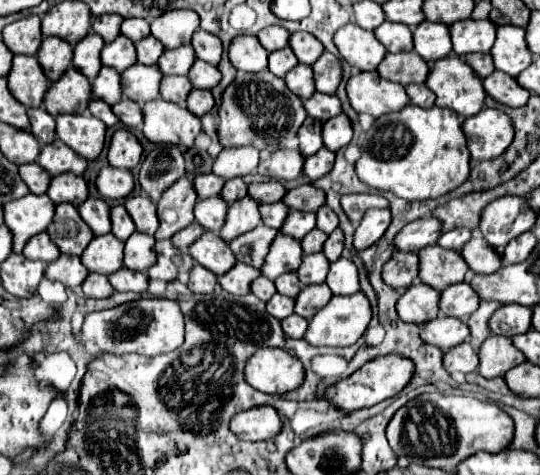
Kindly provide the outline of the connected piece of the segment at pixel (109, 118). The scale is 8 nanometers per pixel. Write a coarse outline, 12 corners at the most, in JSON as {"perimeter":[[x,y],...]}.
{"perimeter":[[91,99],[89,111],[107,127],[119,123],[105,101]]}

